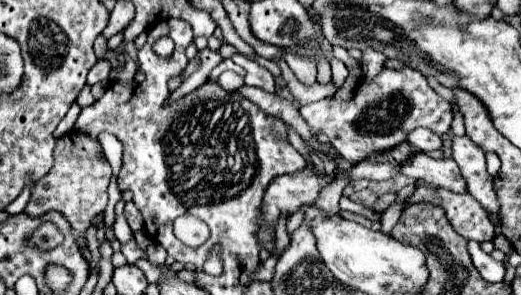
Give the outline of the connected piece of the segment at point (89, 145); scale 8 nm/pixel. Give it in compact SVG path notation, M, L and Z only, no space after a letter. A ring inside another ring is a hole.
M71 131L65 137L57 139L53 167L41 181L35 183L31 201L25 207L25 211L33 217L43 215L51 209L61 211L73 227L73 237L75 239L79 239L79 235L85 237L85 229L91 225L91 217L103 213L107 207L109 181L111 181L111 167L103 159L101 145L81 133Z

